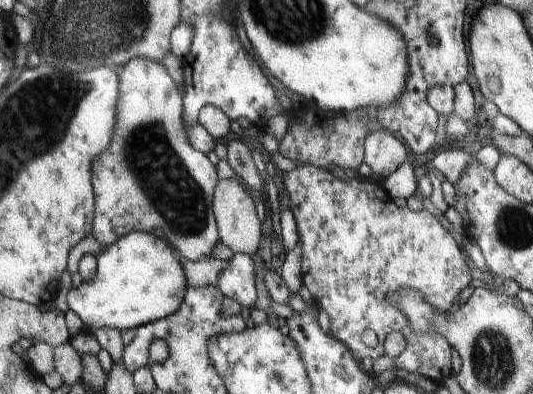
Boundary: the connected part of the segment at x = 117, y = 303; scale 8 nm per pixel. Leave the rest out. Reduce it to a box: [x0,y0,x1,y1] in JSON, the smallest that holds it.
[67,231,186,330]

